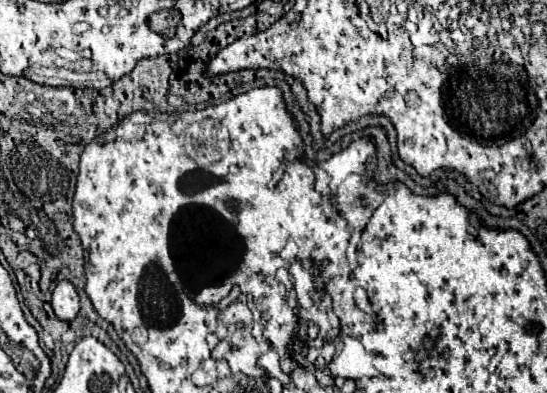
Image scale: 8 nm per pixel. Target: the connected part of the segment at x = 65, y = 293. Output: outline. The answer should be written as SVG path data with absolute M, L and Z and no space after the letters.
M60 281L52 293L52 309L60 321L72 321L78 315L80 301L70 281Z

